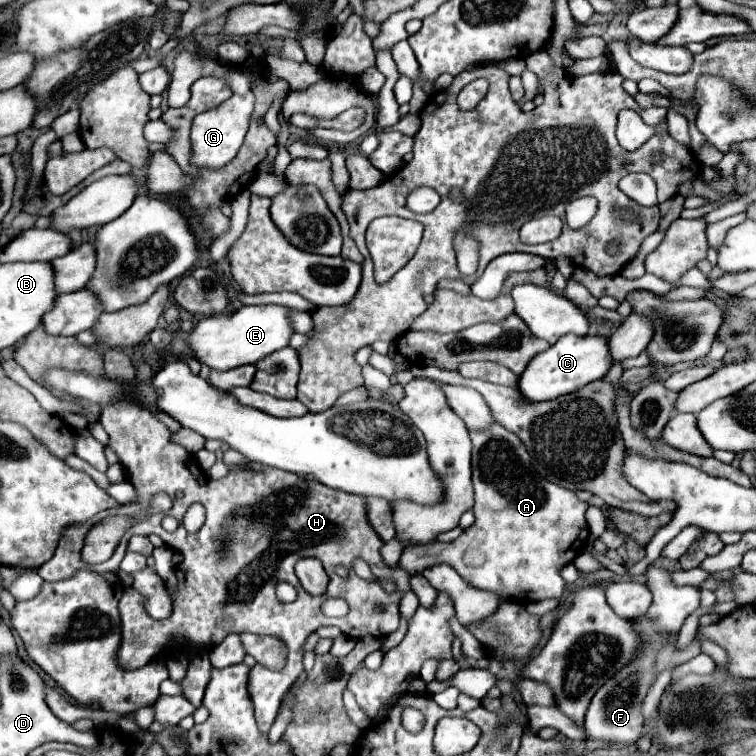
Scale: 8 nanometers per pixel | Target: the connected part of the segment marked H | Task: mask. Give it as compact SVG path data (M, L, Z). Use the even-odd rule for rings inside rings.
M120 403L120 407L104 407L102 415L100 415L100 423L102 427L106 429L106 433L110 435L110 447L116 451L116 455L120 457L120 463L124 465L126 473L128 473L128 481L134 485L134 489L138 491L138 503L132 503L132 505L122 505L122 507L116 507L116 509L108 509L108 511L102 511L100 515L96 515L90 523L84 523L84 525L78 525L78 527L70 527L64 537L60 539L60 545L54 553L54 557L44 563L44 567L38 569L38 575L44 579L44 581L64 581L64 579L70 579L76 571L82 569L82 561L80 561L80 552L82 545L84 545L84 539L88 535L88 531L98 525L100 521L104 521L106 517L112 517L112 515L128 515L128 517L136 517L136 521L132 523L132 527L122 535L116 551L110 559L103 564L99 564L99 573L114 572L119 570L120 563L126 554L126 545L128 545L128 539L132 535L150 535L150 533L156 533L168 547L176 549L182 553L184 557L184 563L180 563L176 567L176 577L178 577L178 587L176 591L168 591L170 597L172 597L172 615L162 619L162 621L156 621L152 619L148 613L146 613L146 607L144 607L144 595L140 595L138 591L134 591L133 587L127 587L123 591L122 598L120 599L120 617L122 617L122 647L120 647L120 659L118 663L124 667L124 669L138 669L138 667L144 667L146 663L154 661L154 657L158 657L158 653L170 653L172 649L176 651L176 643L180 649L184 651L192 651L192 649L198 649L198 651L210 651L214 649L216 645L220 645L224 641L224 637L228 633L256 633L256 635L272 635L272 637L278 637L282 639L286 645L288 645L288 663L282 671L271 671L266 667L262 667L260 664L256 664L249 673L248 678L248 692L252 701L254 701L254 709L256 709L256 723L260 727L260 731L264 731L264 727L270 727L274 717L276 717L276 711L282 703L282 699L286 697L290 685L298 679L298 675L302 673L302 645L306 641L306 637L310 633L314 633L318 627L322 625L336 625L340 627L340 631L348 637L364 637L364 635L372 635L376 639L382 639L384 635L392 633L398 629L398 601L400 601L400 595L396 591L392 593L386 593L382 583L384 581L392 581L394 577L388 579L388 575L396 575L398 579L404 577L406 579L406 589L410 589L408 585L408 575L404 575L404 571L400 571L398 567L396 569L388 569L380 557L380 547L382 547L382 541L378 539L376 533L372 533L368 521L366 521L366 511L364 511L364 499L360 495L352 495L352 493L346 493L346 491L338 491L338 489L332 489L332 487L326 487L322 483L316 483L316 481L308 481L296 473L286 473L286 471L280 471L280 469L264 469L260 473L254 473L254 471L230 471L224 479L220 481L214 481L210 479L198 465L196 465L196 459L194 455L190 455L184 447L180 445L174 445L170 443L170 431L164 427L164 423L160 423L156 419L154 413L150 411L144 411L144 407L132 407L132 403ZM176 491L182 491L184 497L182 499L176 499L174 493ZM156 493L168 493L172 497L172 509L168 513L156 513L156 515L148 515L146 517L146 509L150 507L152 503L152 497ZM192 503L200 503L204 505L206 509L206 523L202 525L202 529L198 533L188 533L184 529L184 525L180 525L174 533L166 533L162 527L160 527L160 521L164 515L172 515L176 517L178 521L182 521L184 513L188 511L188 507ZM250 521L260 521L260 533L262 533L262 539L252 547L244 547L242 545L242 537L246 533L246 529L252 525ZM304 557L314 557L314 559L320 559L328 577L330 577L330 585L328 585L328 591L326 595L320 595L320 597L312 597L308 595L296 573L294 573L294 565L296 561L304 559ZM356 557L362 557L372 573L374 573L374 581L364 581L360 579L356 573L350 573L348 571L348 577L340 577L336 575L336 565L344 565L350 569L352 561ZM280 581L286 581L290 585L294 585L294 589L298 591L298 597L296 601L292 603L282 603L278 601L276 597L276 585ZM324 597L326 599L334 599L334 597L340 597L348 603L346 597L352 597L352 605L348 615L346 617L326 617L322 613L322 603L324 603ZM376 603L382 603L384 605L384 611L378 613L374 611L374 605ZM360 605L364 607L364 611L370 611L370 613L362 613L366 615L366 619L362 619L360 623Z

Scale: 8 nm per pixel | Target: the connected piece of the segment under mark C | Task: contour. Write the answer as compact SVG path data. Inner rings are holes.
M564 335L554 343L550 349L538 353L536 357L530 359L528 367L518 379L518 391L522 399L530 403L540 403L540 401L550 401L562 395L568 395L572 391L578 391L580 387L602 379L606 371L610 369L610 359L608 359L608 347L606 347L606 337L598 335Z

